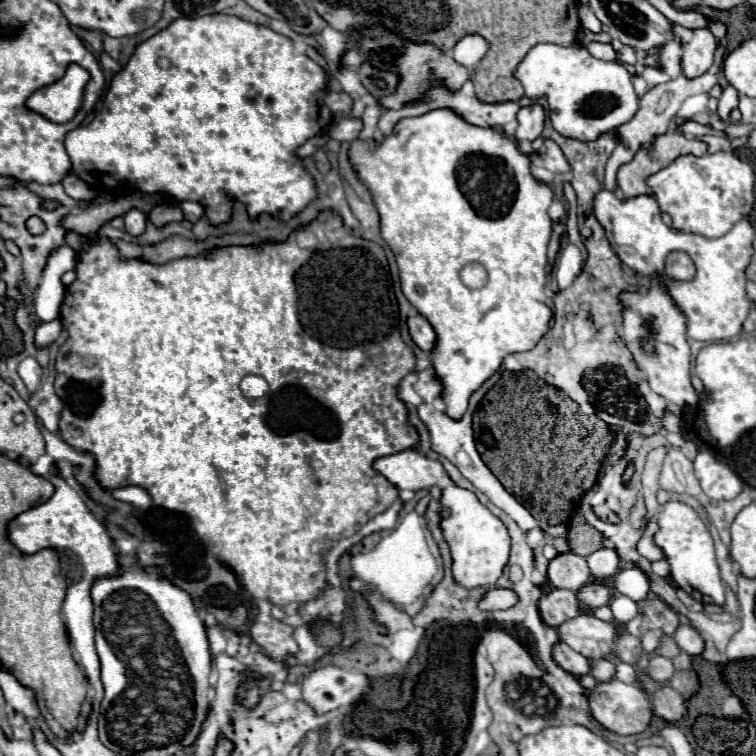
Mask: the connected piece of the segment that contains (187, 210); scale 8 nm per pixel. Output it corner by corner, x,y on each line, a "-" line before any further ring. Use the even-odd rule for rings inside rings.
184,201
181,205
184,213
184,219
195,224
199,218
204,215
204,209
200,203

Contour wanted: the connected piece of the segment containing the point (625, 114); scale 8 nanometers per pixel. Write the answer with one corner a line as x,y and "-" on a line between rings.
537,43
519,63
515,77
523,83
525,95
533,101
547,97
553,127
573,139
597,139
615,127
633,119
639,99
633,91
631,77
619,61
603,61
593,57
585,47
573,43
561,47
555,43

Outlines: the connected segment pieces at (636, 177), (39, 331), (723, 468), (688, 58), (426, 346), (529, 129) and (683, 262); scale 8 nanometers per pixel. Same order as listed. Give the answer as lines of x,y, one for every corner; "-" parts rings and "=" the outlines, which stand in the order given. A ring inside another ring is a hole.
681,133
657,135
649,149
637,151
637,155
629,163
625,163
625,167
619,167
617,183
619,183
619,189
623,191
623,197
637,197
643,193
651,193
645,179
661,171
673,159
685,153
705,155
707,143
699,139
687,139
=
59,319
49,321
49,323
39,323
37,329
35,329
35,345
37,345
39,349
49,347
49,345
59,337
62,328
63,326
=
699,451
695,457
695,475
701,483
701,489
711,499
733,499
737,497
737,485
744,483
725,463
715,461
707,451
=
703,27
703,29
695,29
691,39
683,45
683,71
687,77
697,77
703,75
711,63
713,63
713,53
717,49
717,39
715,35
=
423,315
409,317
409,333
411,333
411,337
419,349
423,349
427,353
433,351
433,347
437,343
437,333
433,331
431,323
=
531,103
531,105
525,105
519,109
517,113
517,119
519,119
519,127
517,127
517,133
515,133
515,139
517,141
523,141
523,139
537,139
543,131
543,123
545,123
545,109
541,103
=
671,253
667,257
665,273
673,279
691,279
695,275
695,267
693,267
693,261
685,253

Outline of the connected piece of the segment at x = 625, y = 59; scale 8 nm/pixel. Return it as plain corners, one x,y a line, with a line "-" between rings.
613,39
611,45
613,45
613,49
615,49
615,53
617,53
617,59
619,59
621,63
635,63
635,61
637,61
637,55
635,55
635,51
633,51
631,47
625,47
625,45
623,45
621,41
617,41
617,39

